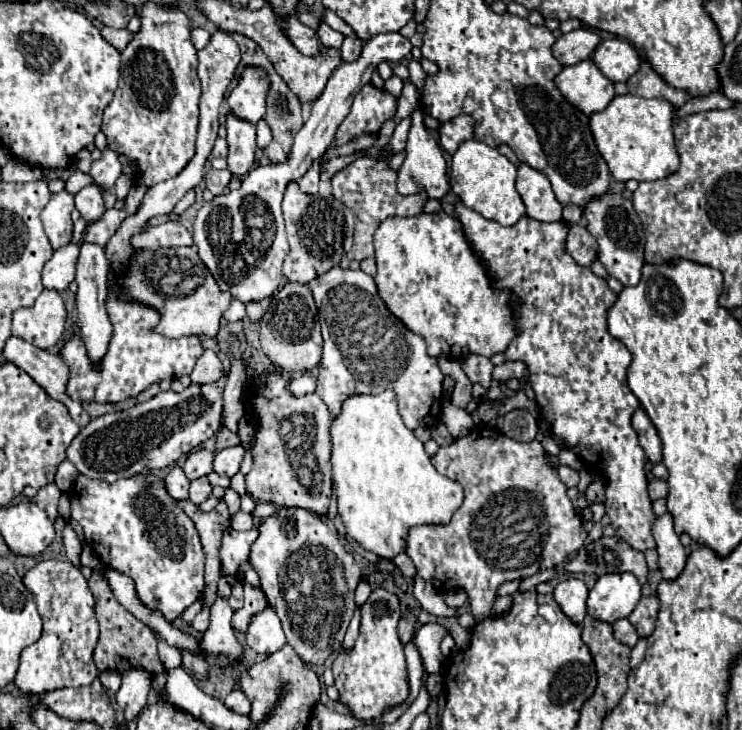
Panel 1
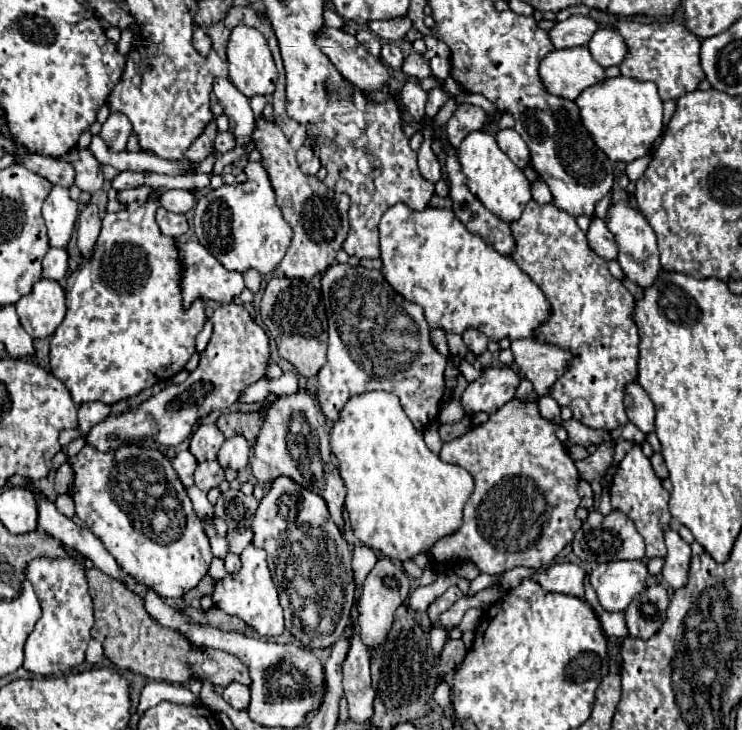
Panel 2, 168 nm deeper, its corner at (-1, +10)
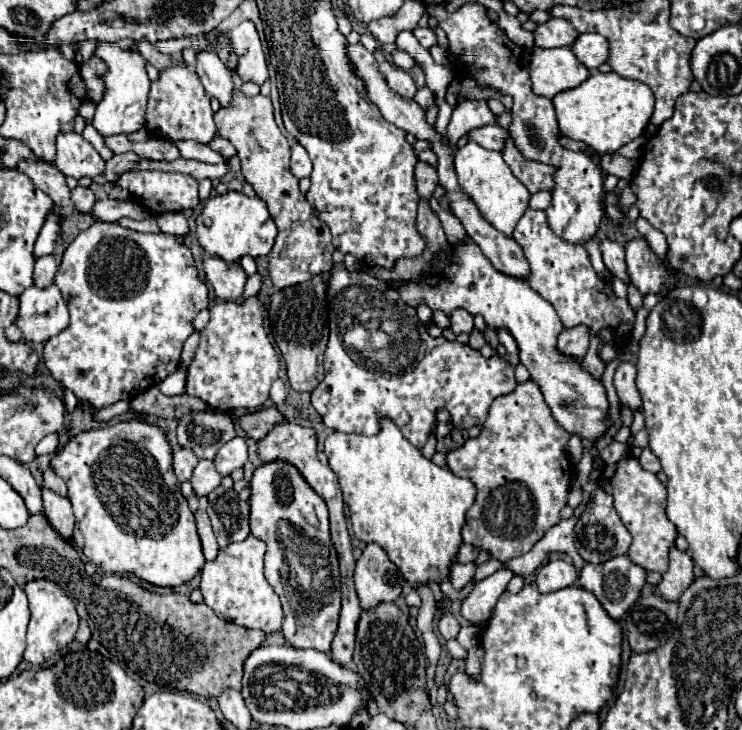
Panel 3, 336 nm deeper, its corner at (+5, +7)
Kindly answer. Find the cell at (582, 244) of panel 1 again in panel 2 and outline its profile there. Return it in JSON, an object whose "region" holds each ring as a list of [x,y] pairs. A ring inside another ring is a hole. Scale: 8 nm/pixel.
{"region":[[[593,219],[589,229],[587,229],[587,243],[589,247],[599,255],[603,257],[605,261],[611,261],[617,257],[617,245],[615,245],[615,239],[611,235],[611,231],[607,229],[605,221],[603,219]]]}

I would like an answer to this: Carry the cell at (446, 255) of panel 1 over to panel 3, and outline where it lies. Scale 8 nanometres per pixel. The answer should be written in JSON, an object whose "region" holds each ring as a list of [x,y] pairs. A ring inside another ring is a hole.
{"region":[[[465,238],[453,252],[453,258],[449,260],[449,268],[443,276],[431,276],[431,278],[423,278],[423,280],[411,280],[407,282],[407,286],[399,288],[401,298],[409,304],[409,306],[417,306],[417,304],[427,304],[431,310],[443,310],[447,316],[451,316],[451,312],[455,308],[465,308],[469,314],[481,314],[487,322],[489,328],[507,328],[517,344],[519,344],[519,358],[521,364],[527,366],[531,380],[541,388],[545,404],[551,410],[551,416],[557,420],[557,424],[561,428],[565,428],[569,434],[581,436],[585,440],[597,442],[605,432],[607,432],[607,412],[609,412],[609,400],[607,400],[607,392],[601,384],[601,380],[595,380],[583,366],[581,366],[581,358],[573,358],[573,356],[565,356],[563,352],[557,350],[557,336],[563,332],[563,324],[561,318],[557,316],[555,308],[541,298],[537,292],[533,292],[529,288],[529,284],[525,280],[519,278],[511,278],[505,276],[501,272],[497,272],[491,262],[481,254],[479,246],[475,242],[471,242],[469,238]]]}

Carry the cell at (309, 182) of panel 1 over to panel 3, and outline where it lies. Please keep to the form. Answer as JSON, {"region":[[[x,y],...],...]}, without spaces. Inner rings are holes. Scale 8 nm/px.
{"region":[[[301,144],[291,148],[291,172],[295,178],[309,178],[311,174],[311,160]]]}

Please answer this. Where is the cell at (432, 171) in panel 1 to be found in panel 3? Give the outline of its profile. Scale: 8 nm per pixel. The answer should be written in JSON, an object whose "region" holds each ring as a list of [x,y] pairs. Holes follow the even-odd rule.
{"region":[[[375,50],[375,60],[377,60],[377,64],[379,64],[381,76],[385,78],[387,86],[389,86],[393,92],[401,94],[403,98],[413,98],[413,96],[415,96],[415,92],[417,92],[415,82],[413,82],[413,78],[411,78],[405,70],[397,68],[381,50]]]}

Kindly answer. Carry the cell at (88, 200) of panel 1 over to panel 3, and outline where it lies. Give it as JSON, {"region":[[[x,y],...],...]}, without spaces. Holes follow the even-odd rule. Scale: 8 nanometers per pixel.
{"region":[[[59,132],[55,164],[65,176],[73,178],[95,178],[105,172],[105,160],[77,132]]]}

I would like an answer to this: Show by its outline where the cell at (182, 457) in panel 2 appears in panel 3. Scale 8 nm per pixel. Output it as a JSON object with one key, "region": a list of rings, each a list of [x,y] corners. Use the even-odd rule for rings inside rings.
{"region":[[[181,448],[179,452],[175,452],[173,470],[175,470],[179,482],[185,482],[191,478],[191,472],[193,472],[197,462],[199,462],[199,458],[195,456],[195,452],[191,448]]]}

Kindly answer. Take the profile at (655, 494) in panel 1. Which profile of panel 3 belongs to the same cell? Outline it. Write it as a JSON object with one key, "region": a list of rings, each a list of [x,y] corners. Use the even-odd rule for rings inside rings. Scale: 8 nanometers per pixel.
{"region":[[[643,448],[643,452],[641,452],[641,456],[639,456],[639,462],[641,462],[641,466],[645,468],[645,470],[649,470],[649,472],[659,472],[661,470],[661,462],[657,460],[657,456],[649,450],[649,448]]]}

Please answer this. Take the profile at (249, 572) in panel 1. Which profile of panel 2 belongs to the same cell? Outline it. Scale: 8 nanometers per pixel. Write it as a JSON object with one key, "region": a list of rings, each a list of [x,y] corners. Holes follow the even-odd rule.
{"region":[[[249,545],[241,553],[241,571],[237,577],[227,575],[223,581],[215,585],[213,593],[213,603],[215,607],[223,609],[229,615],[237,615],[243,619],[249,627],[253,627],[261,637],[279,637],[285,631],[285,621],[283,621],[283,609],[279,605],[277,589],[271,581],[271,571],[267,567],[267,555],[263,549],[257,549],[255,545]]]}

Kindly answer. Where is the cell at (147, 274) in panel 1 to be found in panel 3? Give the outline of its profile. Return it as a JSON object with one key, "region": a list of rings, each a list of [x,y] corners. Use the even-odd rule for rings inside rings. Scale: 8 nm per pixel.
{"region":[[[217,256],[205,260],[205,276],[221,300],[237,300],[243,296],[247,274],[239,264],[229,264]]]}

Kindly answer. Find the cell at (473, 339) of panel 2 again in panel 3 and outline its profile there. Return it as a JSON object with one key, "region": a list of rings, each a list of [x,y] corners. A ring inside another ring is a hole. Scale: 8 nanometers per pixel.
{"region":[[[457,308],[453,310],[453,316],[451,316],[451,330],[455,334],[461,334],[461,332],[471,332],[473,330],[473,316],[469,312],[465,312],[463,308]]]}

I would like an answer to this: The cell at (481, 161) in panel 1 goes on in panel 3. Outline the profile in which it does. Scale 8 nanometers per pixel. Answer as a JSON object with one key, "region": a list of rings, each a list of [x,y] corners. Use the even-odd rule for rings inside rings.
{"region":[[[467,142],[463,148],[455,152],[455,172],[457,172],[457,182],[461,184],[461,190],[477,204],[479,214],[499,232],[503,232],[505,236],[511,236],[519,218],[529,206],[531,194],[513,176],[503,156],[499,152],[481,148],[477,142]]]}

